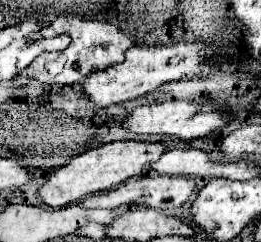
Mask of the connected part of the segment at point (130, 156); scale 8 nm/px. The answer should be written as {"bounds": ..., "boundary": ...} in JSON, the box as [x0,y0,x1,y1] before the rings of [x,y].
{"bounds":[40,141,166,207],"boundary":[[[114,141],[100,145],[96,149],[90,149],[78,157],[74,157],[68,165],[54,171],[50,179],[40,187],[40,197],[50,207],[64,207],[70,203],[82,201],[86,195],[102,193],[108,189],[118,187],[126,179],[140,175],[144,167],[150,167],[158,157],[166,151],[164,143],[152,143],[152,141]]]}

